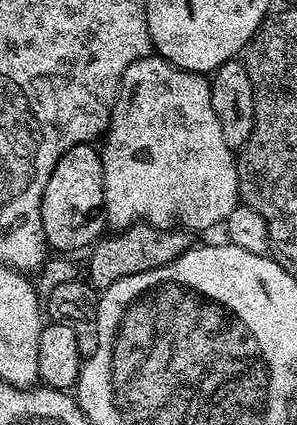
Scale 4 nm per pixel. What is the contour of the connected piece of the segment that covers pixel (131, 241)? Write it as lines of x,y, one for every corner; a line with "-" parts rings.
134,223
131,227
117,230
116,235
101,237
91,248
92,256
88,259
87,282
97,289
114,285
122,277
130,277
134,273
142,273
150,269
158,269
186,253
194,246
193,232
188,229
169,229
153,227
151,223

